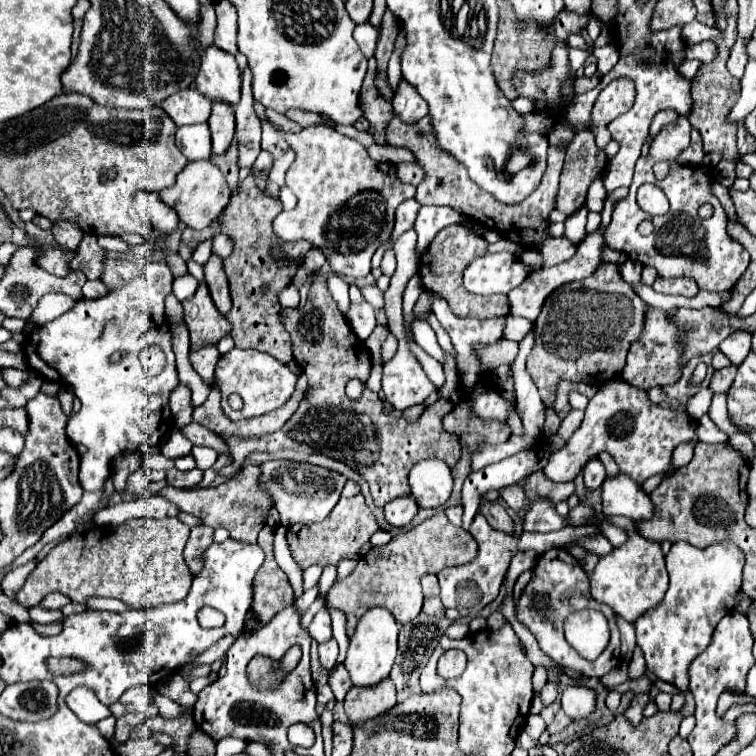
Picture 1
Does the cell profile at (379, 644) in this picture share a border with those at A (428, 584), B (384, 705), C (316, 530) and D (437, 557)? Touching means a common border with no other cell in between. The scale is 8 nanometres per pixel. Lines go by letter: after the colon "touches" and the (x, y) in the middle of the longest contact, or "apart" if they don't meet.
A: apart
B: touches (371, 685)
C: apart
D: touches (372, 607)

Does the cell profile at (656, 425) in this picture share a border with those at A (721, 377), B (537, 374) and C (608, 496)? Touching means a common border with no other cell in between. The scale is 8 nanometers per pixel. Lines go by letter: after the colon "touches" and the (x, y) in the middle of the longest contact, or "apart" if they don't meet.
A: apart
B: touches (609, 381)
C: touches (630, 477)

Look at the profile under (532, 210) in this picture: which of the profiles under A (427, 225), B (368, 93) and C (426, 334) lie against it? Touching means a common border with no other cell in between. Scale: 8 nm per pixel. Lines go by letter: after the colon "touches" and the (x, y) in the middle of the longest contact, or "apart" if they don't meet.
A: touches (457, 211)
B: touches (386, 130)
C: apart

